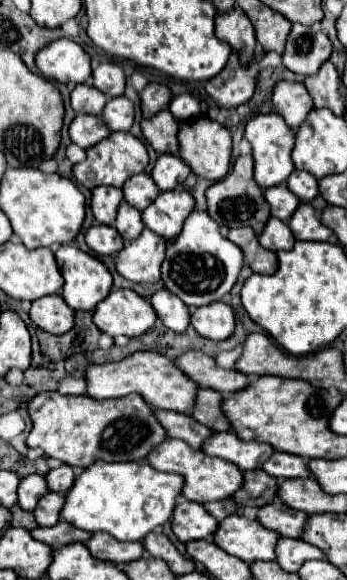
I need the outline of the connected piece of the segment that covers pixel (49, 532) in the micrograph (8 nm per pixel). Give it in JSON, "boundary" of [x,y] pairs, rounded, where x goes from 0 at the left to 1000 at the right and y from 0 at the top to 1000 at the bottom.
{"boundary":[[[170,897],[164,907],[147,907],[147,910],[101,910],[95,917],[95,928],[101,931],[118,931],[153,945],[170,941],[193,941],[193,938],[210,938],[210,934],[256,934],[262,921],[245,917],[245,914],[222,914],[210,903],[187,900],[187,897]]]}

